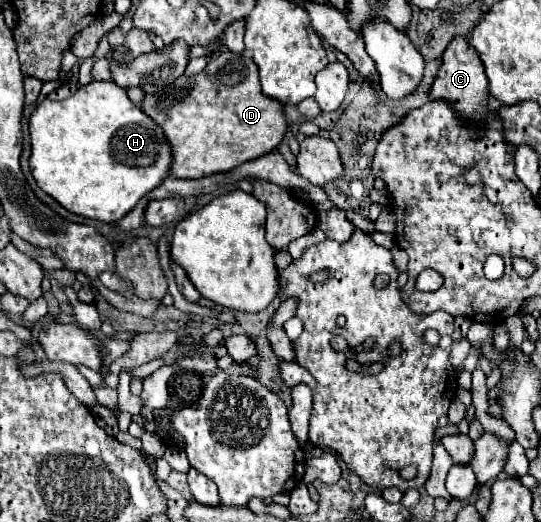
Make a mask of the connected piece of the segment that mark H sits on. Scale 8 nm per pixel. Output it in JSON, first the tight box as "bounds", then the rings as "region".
{"bounds":[29,81,173,223],"region":[[[91,81],[89,85],[83,85],[75,91],[75,95],[71,95],[69,99],[65,101],[49,101],[45,99],[43,103],[37,105],[37,109],[33,111],[31,119],[29,119],[29,131],[31,131],[31,159],[29,159],[29,165],[31,165],[31,173],[37,181],[37,185],[49,193],[53,199],[57,199],[65,209],[77,213],[77,215],[85,215],[89,219],[97,219],[97,221],[105,221],[105,223],[117,223],[119,219],[123,219],[149,191],[153,191],[155,187],[161,185],[161,181],[167,177],[169,169],[171,169],[171,163],[173,163],[173,149],[171,149],[171,143],[169,139],[163,135],[163,129],[149,117],[145,115],[129,97],[127,97],[127,91],[121,89],[119,85],[115,85],[113,81]]]}

